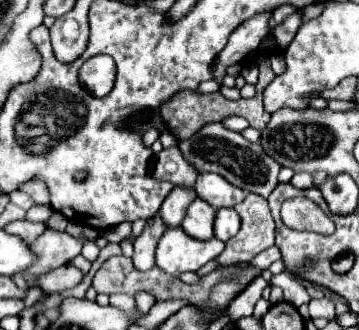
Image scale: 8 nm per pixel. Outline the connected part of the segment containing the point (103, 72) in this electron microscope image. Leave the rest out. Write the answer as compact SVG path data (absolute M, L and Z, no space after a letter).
M95 56L83 62L79 70L79 82L81 86L95 94L95 96L105 96L113 84L115 84L115 64L109 56Z

